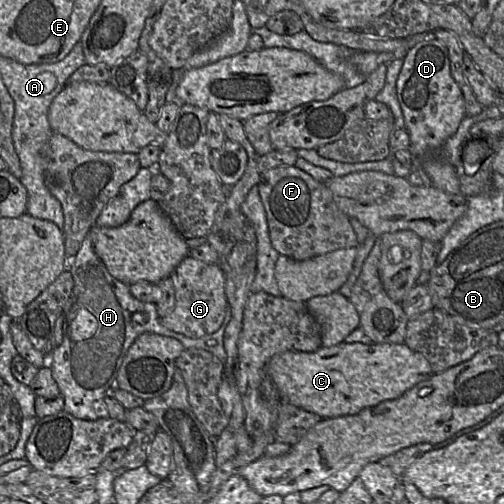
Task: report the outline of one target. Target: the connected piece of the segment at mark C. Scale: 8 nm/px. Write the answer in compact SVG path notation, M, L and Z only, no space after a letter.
M346 343L320 347L314 352L285 351L275 354L266 371L280 397L322 419L354 415L362 409L400 397L433 374L428 360L404 343Z

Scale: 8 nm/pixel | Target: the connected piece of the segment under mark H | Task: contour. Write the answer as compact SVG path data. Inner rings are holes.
M90 235L85 237L76 256L69 259L66 258L66 270L71 272L74 286L65 306L63 342L52 352L50 368L53 378L58 384L60 394L64 398L64 411L72 416L87 421L109 417L105 404L106 391L110 388L115 389L117 375L126 354L137 337L142 333L152 332L172 337L180 341L184 347L207 350L208 342L205 336L201 338L188 338L161 325L161 317L157 313L156 304L137 300L131 294L129 285L117 280L108 272L105 264L94 251ZM136 313L143 314L145 323L138 323L133 320L133 316Z

